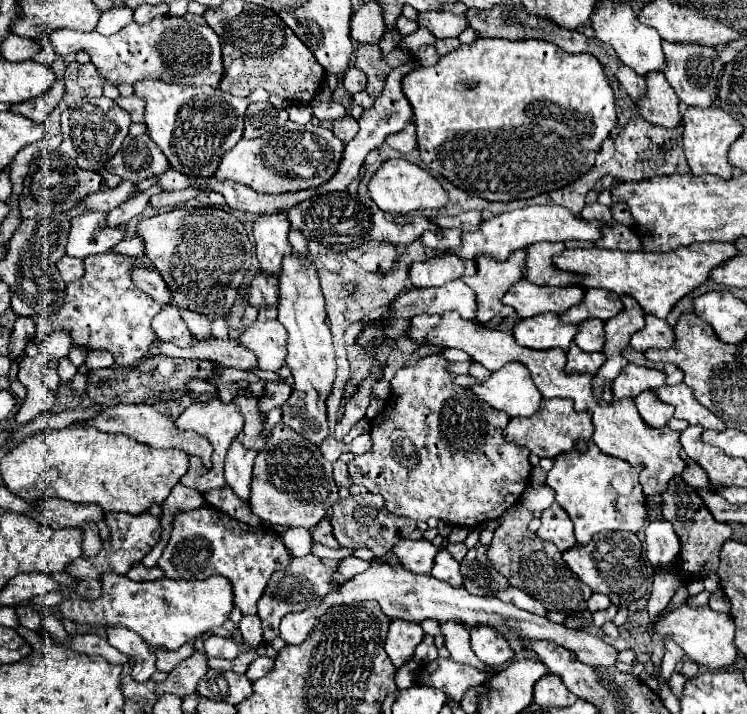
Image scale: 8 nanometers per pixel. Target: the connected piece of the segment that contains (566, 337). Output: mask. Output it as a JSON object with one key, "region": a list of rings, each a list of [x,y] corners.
{"region":[[[545,312],[541,316],[531,316],[531,318],[521,318],[513,326],[513,336],[517,344],[535,348],[535,350],[563,348],[567,352],[575,332],[577,332],[577,326],[561,324],[559,315],[553,312]]]}

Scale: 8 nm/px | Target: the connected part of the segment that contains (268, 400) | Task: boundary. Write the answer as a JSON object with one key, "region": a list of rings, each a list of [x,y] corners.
{"region":[[[267,382],[265,384],[265,392],[263,396],[259,398],[257,406],[263,414],[267,414],[269,410],[277,408],[277,406],[283,406],[283,402],[291,396],[291,386],[289,382],[281,382],[281,384],[273,384],[273,382]]]}

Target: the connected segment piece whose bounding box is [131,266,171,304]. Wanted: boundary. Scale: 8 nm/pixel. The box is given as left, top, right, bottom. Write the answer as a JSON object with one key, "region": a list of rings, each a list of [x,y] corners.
{"region":[[[139,266],[139,268],[135,268],[131,274],[133,274],[133,276],[131,276],[133,282],[135,282],[141,290],[149,292],[149,294],[155,298],[157,304],[167,304],[167,302],[171,302],[169,290],[165,288],[165,282],[163,282],[161,274],[159,274],[155,268],[143,268],[143,266]]]}

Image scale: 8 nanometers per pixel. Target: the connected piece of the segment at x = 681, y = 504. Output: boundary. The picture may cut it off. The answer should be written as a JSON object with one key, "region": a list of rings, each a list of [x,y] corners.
{"region":[[[677,476],[677,480],[671,480],[669,488],[661,496],[663,496],[663,518],[673,524],[673,528],[675,528],[679,540],[681,540],[681,552],[679,552],[679,564],[677,564],[679,588],[673,594],[669,606],[661,612],[661,616],[663,616],[667,612],[671,612],[673,608],[679,608],[685,602],[685,598],[689,596],[687,582],[705,580],[711,572],[717,572],[717,568],[719,568],[719,550],[721,550],[721,544],[731,538],[731,528],[723,522],[717,522],[709,514],[709,510],[705,508],[705,504],[701,504],[701,498],[697,496],[697,490],[687,486],[681,480],[681,476]]]}

